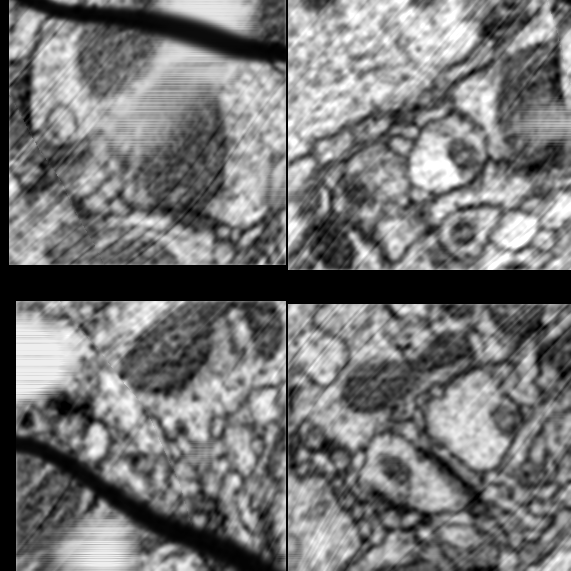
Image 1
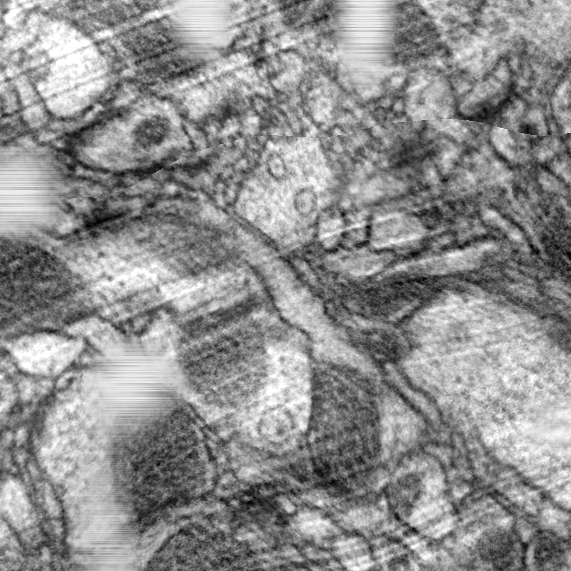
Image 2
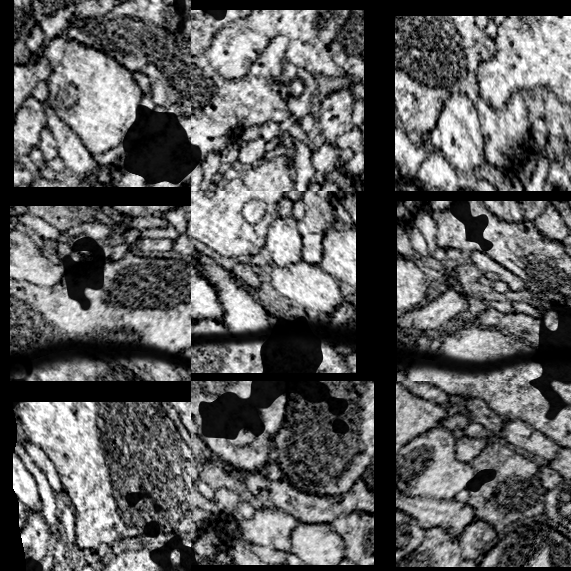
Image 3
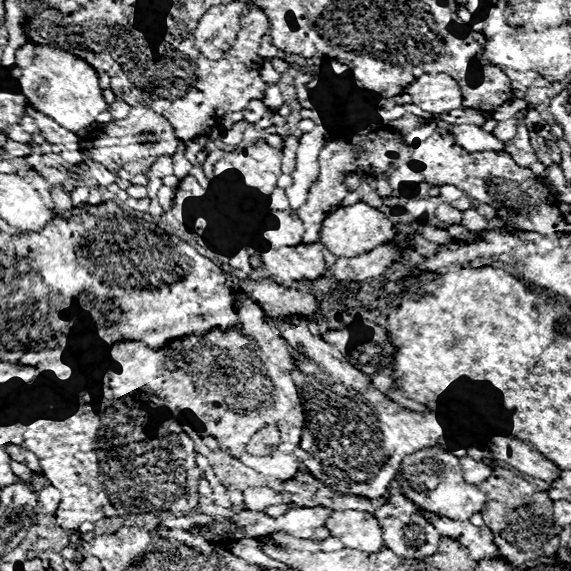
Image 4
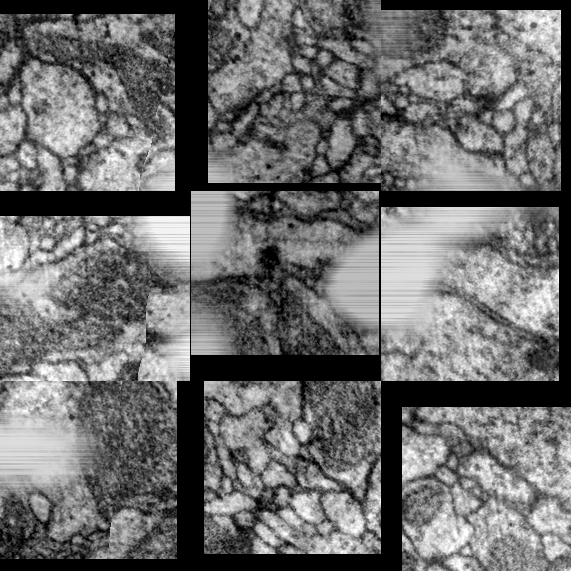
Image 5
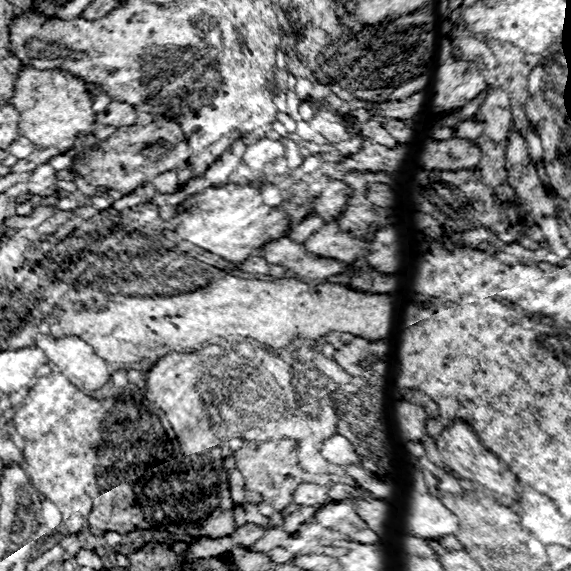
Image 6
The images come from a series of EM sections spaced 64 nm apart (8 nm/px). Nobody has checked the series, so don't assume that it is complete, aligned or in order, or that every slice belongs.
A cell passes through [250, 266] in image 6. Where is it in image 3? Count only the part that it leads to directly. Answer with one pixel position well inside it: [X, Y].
[243, 271]

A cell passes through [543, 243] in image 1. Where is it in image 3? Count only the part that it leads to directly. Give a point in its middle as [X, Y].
[268, 556]

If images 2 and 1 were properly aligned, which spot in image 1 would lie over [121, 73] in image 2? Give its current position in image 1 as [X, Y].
[420, 414]

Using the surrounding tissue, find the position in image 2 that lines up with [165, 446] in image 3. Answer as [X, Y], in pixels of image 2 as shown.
[179, 435]

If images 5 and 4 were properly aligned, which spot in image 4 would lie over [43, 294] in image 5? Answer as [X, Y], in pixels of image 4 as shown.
[55, 255]

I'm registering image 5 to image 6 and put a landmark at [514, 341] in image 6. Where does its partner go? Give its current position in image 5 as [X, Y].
[511, 360]

